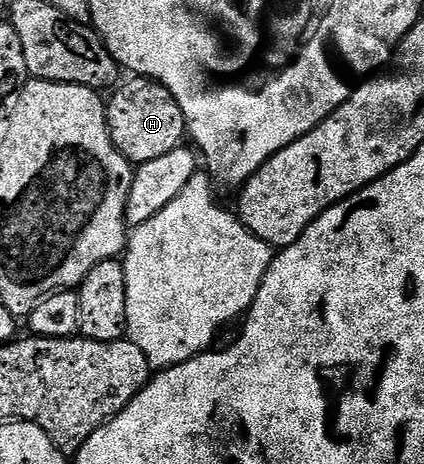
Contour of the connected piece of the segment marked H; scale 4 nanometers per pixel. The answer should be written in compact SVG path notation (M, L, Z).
M131 77L128 80L128 83L120 82L110 92L111 99L109 95L106 100L107 128L113 145L117 145L119 152L131 164L138 165L153 161L154 158L180 146L185 139L187 122L181 113L181 105L173 101L173 93L169 93L169 89L165 89L153 79Z

